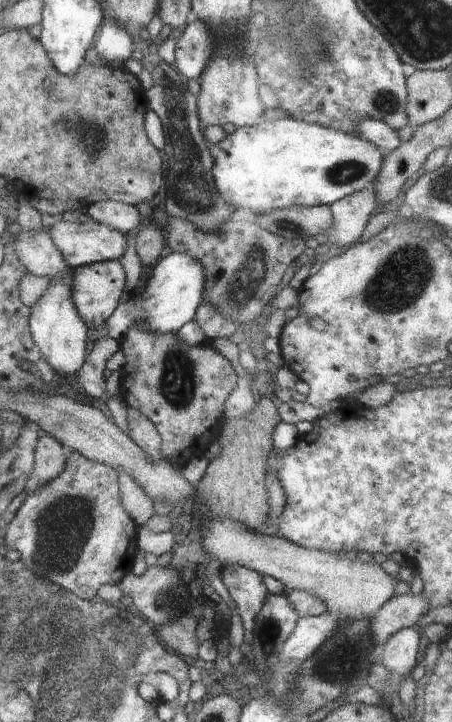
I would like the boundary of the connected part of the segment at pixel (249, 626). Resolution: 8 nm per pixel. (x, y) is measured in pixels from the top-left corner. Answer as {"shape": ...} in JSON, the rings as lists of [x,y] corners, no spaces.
{"shape":[[[228,565],[228,568],[224,568],[221,578],[232,598],[231,604],[244,625],[245,642],[250,644],[256,614],[268,598],[269,591],[259,573],[240,568],[238,565]]]}

